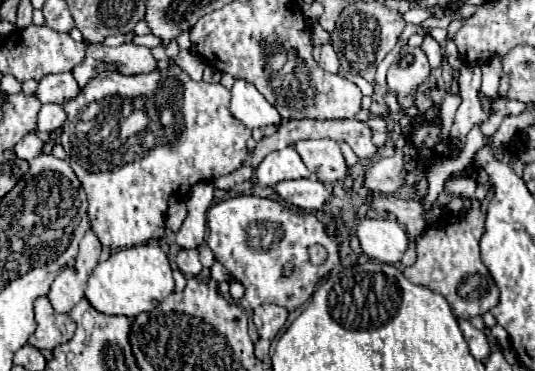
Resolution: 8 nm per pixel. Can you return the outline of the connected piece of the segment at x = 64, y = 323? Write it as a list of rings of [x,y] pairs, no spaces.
[[[48,297],[36,299],[34,313],[36,313],[38,329],[34,331],[34,335],[30,335],[28,339],[30,345],[34,345],[36,349],[54,349],[72,339],[76,331],[74,321],[68,315],[56,313]]]

